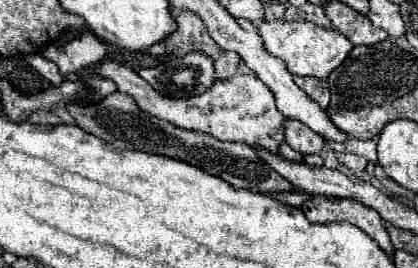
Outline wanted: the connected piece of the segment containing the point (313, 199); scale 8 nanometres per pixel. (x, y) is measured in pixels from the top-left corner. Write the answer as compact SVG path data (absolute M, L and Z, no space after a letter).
M309 196L303 204L301 210L305 212L307 220L317 222L317 224L329 224L329 222L351 222L363 232L367 232L385 252L393 252L389 234L383 226L381 216L367 208L365 204L359 204L357 200L347 200L347 198L329 198L329 196Z

